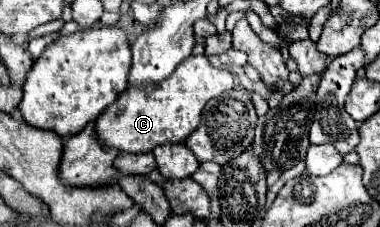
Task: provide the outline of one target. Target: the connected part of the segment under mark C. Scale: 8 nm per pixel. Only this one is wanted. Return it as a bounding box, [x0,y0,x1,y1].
[95,55,233,153]

